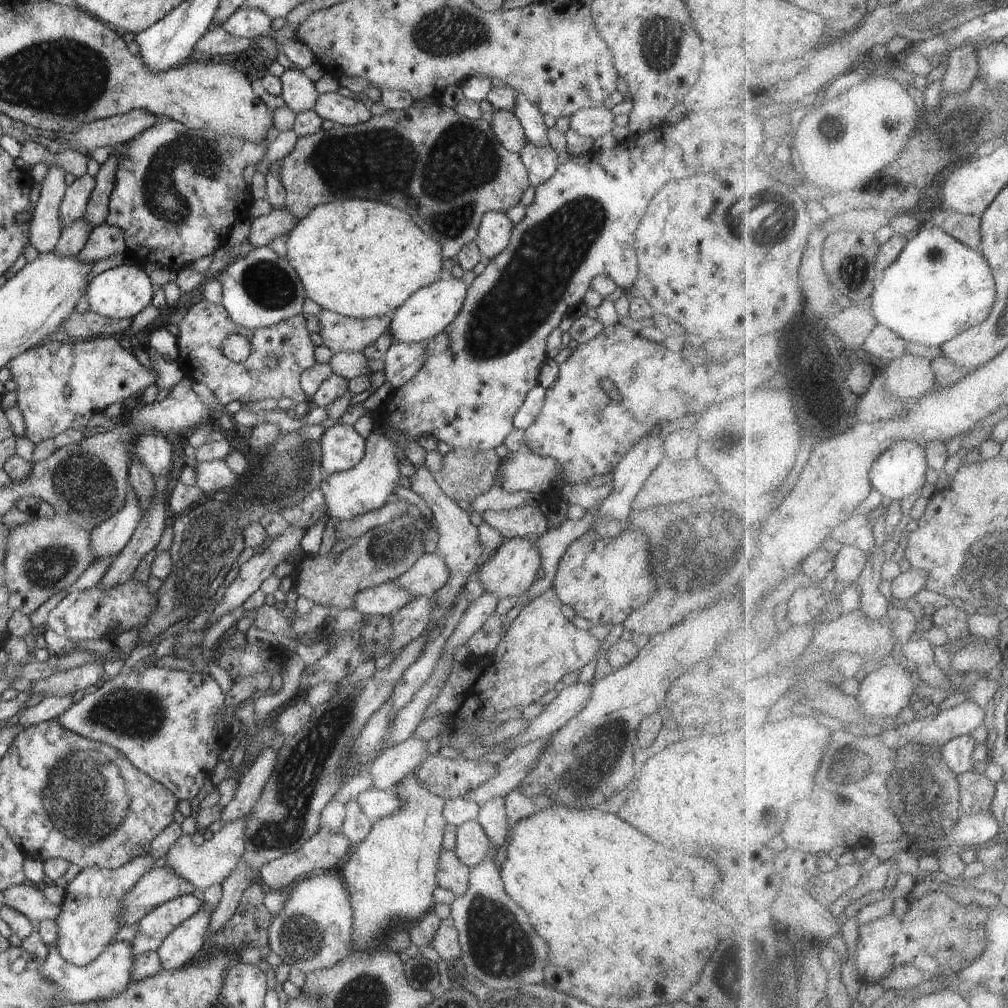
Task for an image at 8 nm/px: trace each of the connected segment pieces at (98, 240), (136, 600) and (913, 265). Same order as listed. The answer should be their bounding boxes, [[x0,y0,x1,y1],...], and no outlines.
[[78,221,127,263],[45,576,157,641],[872,227,997,348]]

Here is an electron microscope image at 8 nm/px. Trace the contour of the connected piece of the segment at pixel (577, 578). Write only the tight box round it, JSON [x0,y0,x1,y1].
[553,525,656,625]

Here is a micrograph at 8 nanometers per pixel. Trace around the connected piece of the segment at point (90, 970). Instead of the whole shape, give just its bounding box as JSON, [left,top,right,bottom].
[41,941,135,1006]

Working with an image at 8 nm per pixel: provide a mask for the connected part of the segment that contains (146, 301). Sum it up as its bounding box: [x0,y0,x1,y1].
[85,263,155,319]

